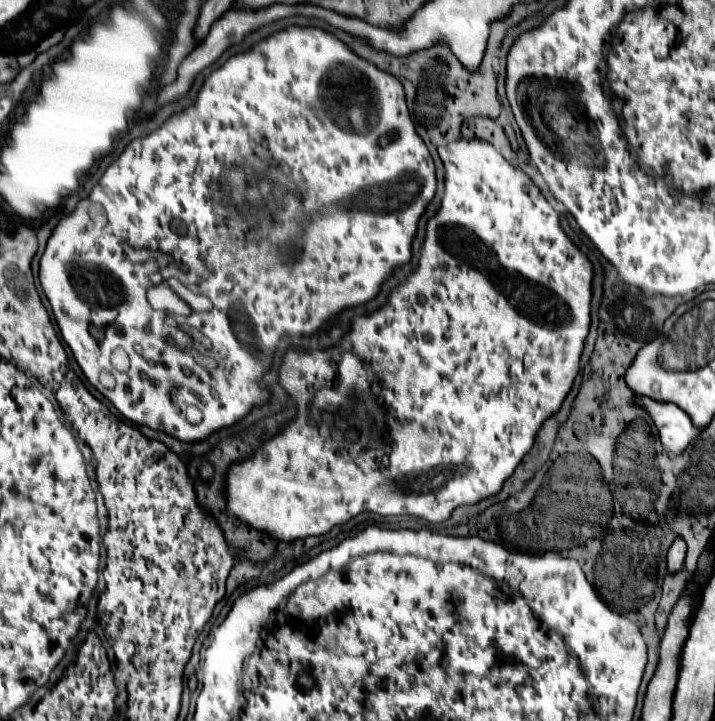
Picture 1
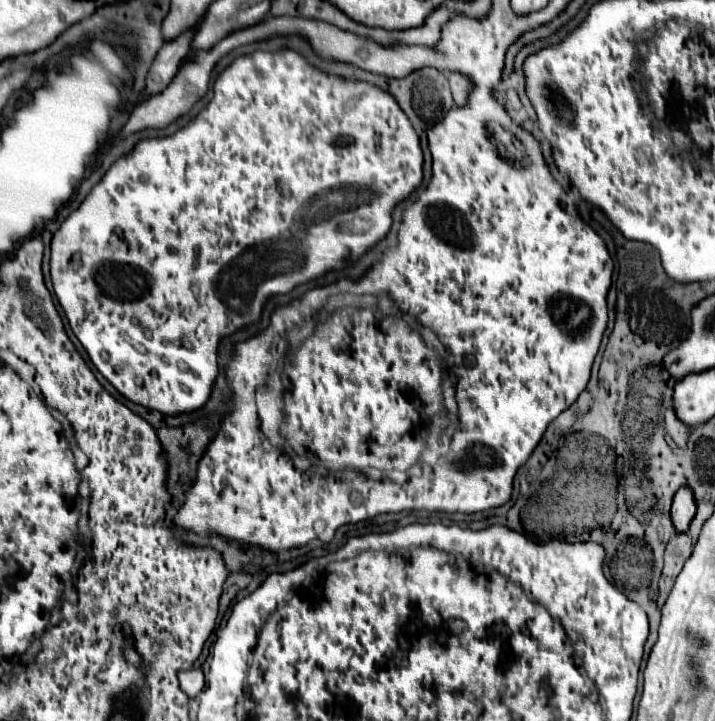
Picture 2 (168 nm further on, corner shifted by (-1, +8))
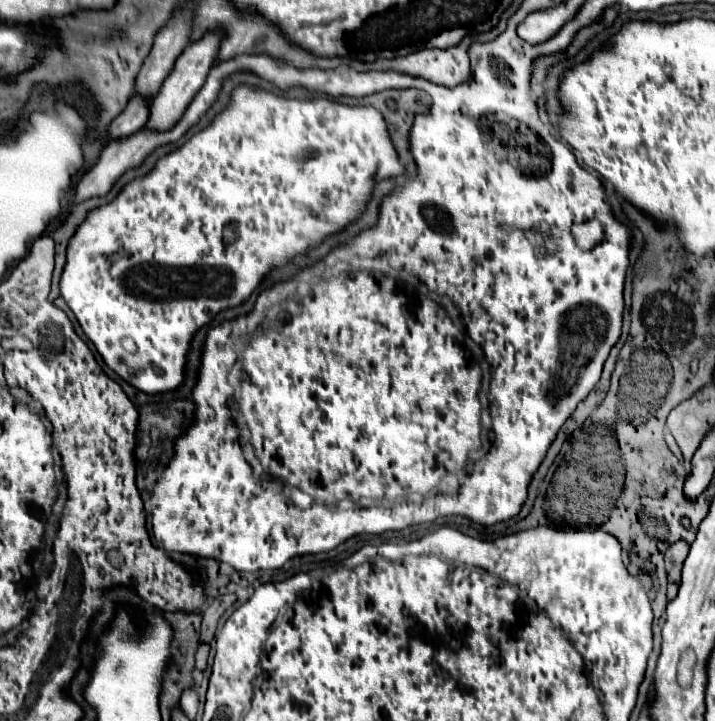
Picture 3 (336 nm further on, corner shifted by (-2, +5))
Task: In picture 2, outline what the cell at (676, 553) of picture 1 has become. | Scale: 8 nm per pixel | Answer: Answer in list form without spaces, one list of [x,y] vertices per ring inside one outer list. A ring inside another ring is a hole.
[[[682,486],[676,494],[674,494],[674,502],[672,502],[672,520],[674,520],[674,528],[678,532],[686,532],[690,520],[696,514],[696,500],[694,500],[694,492],[688,486]]]

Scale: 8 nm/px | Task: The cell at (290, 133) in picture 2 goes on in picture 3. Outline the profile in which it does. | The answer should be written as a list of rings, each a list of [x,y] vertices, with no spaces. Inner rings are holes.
[[[243,83],[233,89],[227,107],[217,113],[215,119],[203,131],[193,135],[183,147],[161,157],[145,177],[129,181],[115,201],[91,209],[87,213],[85,221],[77,227],[75,235],[69,239],[67,245],[67,263],[59,281],[61,297],[65,299],[65,303],[77,317],[83,333],[91,339],[109,369],[113,369],[119,377],[123,375],[129,385],[147,395],[177,391],[185,381],[185,363],[193,335],[209,323],[209,309],[211,317],[215,317],[223,309],[243,305],[249,295],[263,283],[267,273],[271,273],[271,269],[285,267],[297,255],[309,253],[309,249],[317,247],[325,235],[341,233],[349,223],[353,223],[367,211],[367,203],[371,199],[375,183],[399,175],[407,175],[405,165],[393,147],[385,117],[375,107],[351,107],[331,99],[291,101],[261,87],[251,87]]]

